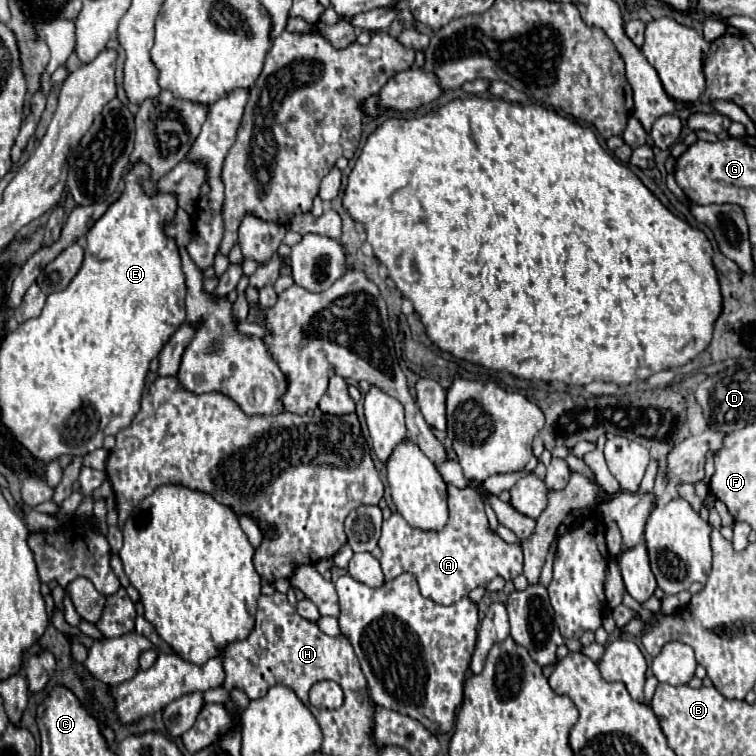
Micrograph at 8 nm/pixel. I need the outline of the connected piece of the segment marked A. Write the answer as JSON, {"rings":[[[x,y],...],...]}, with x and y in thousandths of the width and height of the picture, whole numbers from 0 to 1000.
{"rings":[[[593,644],[595,660],[595,689],[579,702],[558,702],[542,697],[529,679],[519,679],[513,689],[505,692],[503,726],[505,726],[505,755],[511,769],[526,763],[529,758],[545,758],[553,766],[556,784],[582,800],[598,800],[627,776],[643,776],[656,761],[669,769],[680,769],[690,758],[688,721],[667,718],[656,705],[646,700],[646,687],[640,665],[624,647]]]}

